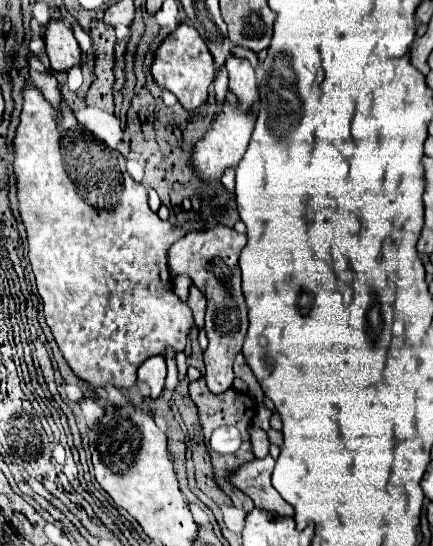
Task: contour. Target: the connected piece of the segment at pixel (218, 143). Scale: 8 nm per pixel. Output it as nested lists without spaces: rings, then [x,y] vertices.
[[[227,94],[227,104],[223,106],[219,118],[213,122],[213,126],[211,126],[211,130],[205,134],[205,138],[199,140],[199,142],[193,146],[191,164],[199,170],[199,174],[201,174],[205,180],[219,180],[225,168],[239,164],[241,156],[243,156],[245,150],[247,150],[247,144],[249,144],[253,126],[255,126],[255,114],[253,114],[253,110],[251,110],[251,112],[239,110],[239,108],[237,108],[237,98],[235,98],[233,94]]]

